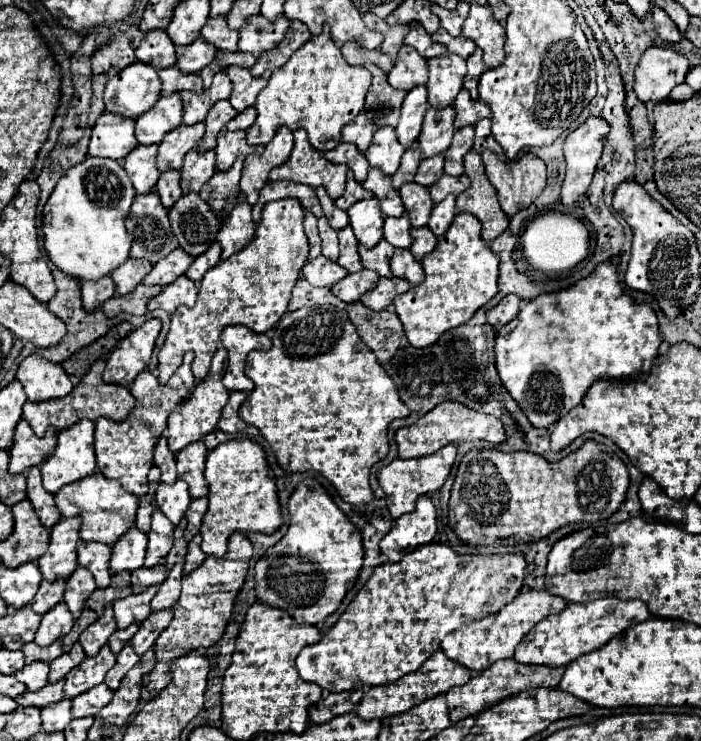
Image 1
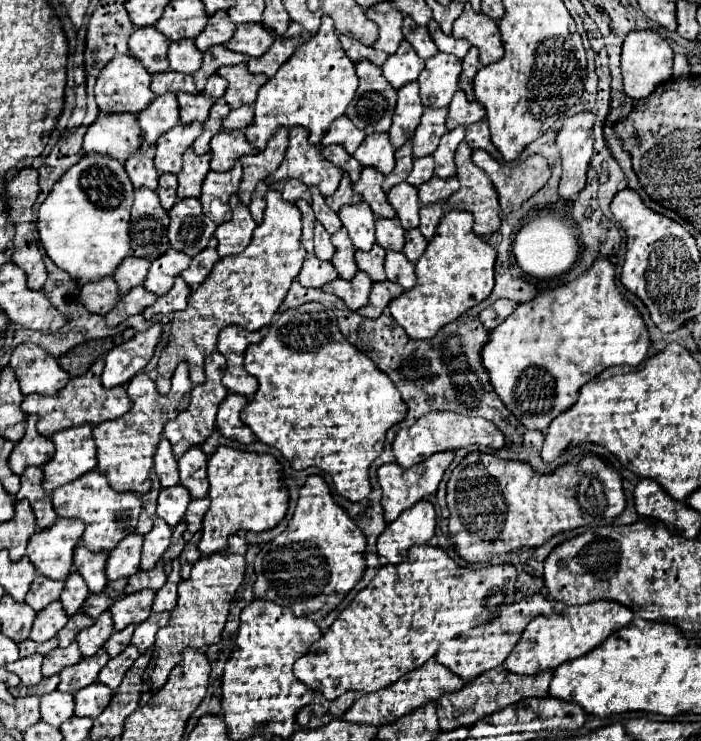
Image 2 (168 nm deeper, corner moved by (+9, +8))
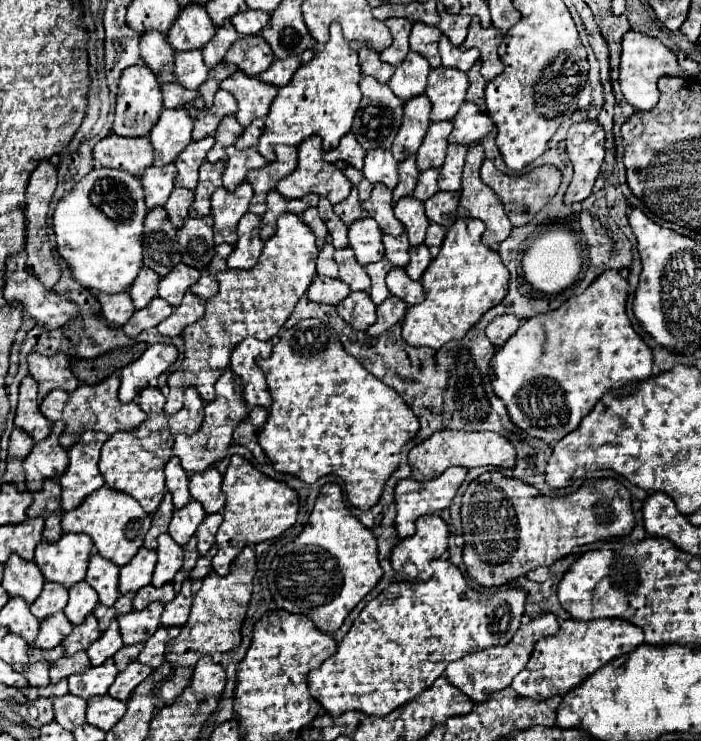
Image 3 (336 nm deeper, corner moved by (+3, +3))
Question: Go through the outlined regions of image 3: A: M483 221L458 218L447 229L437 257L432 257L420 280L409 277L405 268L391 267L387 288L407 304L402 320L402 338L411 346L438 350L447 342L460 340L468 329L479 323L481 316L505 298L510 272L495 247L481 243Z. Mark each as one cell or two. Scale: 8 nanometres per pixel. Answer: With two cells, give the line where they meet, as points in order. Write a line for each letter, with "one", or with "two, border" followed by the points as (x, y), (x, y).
A: two, border (420, 280), (424, 297), (418, 303), (408, 305)

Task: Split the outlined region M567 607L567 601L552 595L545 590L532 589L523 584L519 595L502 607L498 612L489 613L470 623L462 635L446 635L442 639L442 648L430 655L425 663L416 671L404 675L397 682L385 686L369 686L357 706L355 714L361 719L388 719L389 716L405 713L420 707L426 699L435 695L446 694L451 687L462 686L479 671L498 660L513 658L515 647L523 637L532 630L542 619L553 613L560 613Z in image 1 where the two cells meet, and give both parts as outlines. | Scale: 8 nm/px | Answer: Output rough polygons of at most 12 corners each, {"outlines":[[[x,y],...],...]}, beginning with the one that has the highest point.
{"outlines":[[[523,584],[498,612],[446,635],[442,650],[479,672],[567,601]],[[438,648],[419,669],[385,686],[366,687],[361,719],[420,707],[475,672]]]}

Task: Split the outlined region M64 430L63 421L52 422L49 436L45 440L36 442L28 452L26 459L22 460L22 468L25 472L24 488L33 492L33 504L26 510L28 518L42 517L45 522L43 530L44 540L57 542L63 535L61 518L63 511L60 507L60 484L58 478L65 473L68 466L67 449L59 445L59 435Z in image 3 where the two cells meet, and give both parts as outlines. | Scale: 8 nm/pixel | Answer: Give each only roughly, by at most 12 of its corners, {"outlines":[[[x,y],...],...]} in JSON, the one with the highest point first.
{"outlines":[[[63,421],[52,422],[49,436],[36,442],[22,460],[24,488],[40,489],[68,466],[59,445]],[[58,479],[33,493],[28,518],[42,517],[44,540],[63,535]]]}

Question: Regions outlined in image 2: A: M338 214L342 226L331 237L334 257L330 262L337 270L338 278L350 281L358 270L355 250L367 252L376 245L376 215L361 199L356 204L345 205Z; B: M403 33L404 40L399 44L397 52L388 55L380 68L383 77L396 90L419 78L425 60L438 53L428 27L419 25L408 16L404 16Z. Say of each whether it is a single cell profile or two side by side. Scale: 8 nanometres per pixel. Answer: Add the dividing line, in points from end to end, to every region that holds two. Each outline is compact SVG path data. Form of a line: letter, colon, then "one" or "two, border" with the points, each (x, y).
A: two, border (341, 226), (347, 232), (348, 238), (356, 249)
B: two, border (404, 40), (413, 49), (424, 60)

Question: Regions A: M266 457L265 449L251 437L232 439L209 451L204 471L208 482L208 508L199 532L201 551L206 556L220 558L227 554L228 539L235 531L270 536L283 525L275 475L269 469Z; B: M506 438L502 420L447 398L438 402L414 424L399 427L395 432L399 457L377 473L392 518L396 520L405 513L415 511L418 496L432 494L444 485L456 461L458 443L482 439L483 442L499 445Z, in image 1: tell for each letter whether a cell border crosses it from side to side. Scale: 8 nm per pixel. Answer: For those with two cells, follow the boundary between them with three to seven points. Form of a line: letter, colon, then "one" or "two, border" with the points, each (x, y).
A: one
B: two, border (456, 444), (450, 442), (434, 452), (420, 457), (399, 457)

